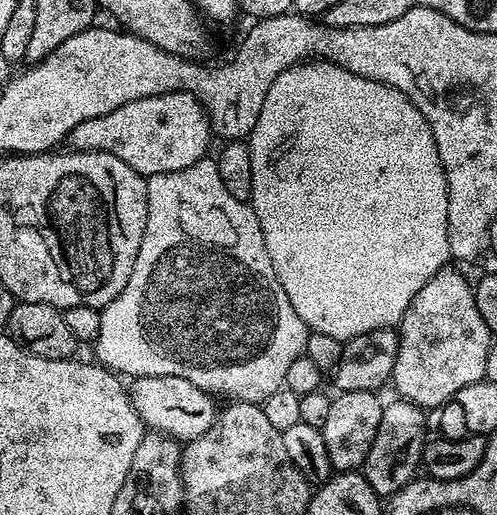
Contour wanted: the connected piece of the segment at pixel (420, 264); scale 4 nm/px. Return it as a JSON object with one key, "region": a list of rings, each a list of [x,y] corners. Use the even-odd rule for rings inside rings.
{"region":[[[303,61],[294,67],[288,67],[286,71],[282,71],[277,77],[277,81],[273,81],[273,85],[269,85],[267,96],[265,97],[265,105],[261,109],[261,117],[257,117],[257,125],[253,125],[246,144],[249,149],[249,161],[253,161],[253,189],[251,190],[249,202],[252,209],[257,213],[257,221],[261,221],[261,233],[265,237],[265,249],[269,249],[269,261],[273,261],[273,273],[277,273],[277,277],[281,281],[281,289],[285,289],[285,297],[289,297],[289,305],[293,305],[293,309],[297,309],[297,317],[301,317],[301,321],[305,321],[305,325],[311,331],[329,333],[329,337],[337,337],[341,341],[352,339],[358,335],[364,335],[370,331],[394,328],[399,320],[402,319],[403,314],[409,309],[413,297],[417,297],[419,290],[435,274],[444,270],[448,266],[447,259],[450,260],[452,258],[451,242],[447,236],[447,210],[449,209],[447,178],[443,172],[441,157],[437,153],[437,145],[433,141],[433,133],[429,129],[425,117],[421,117],[419,110],[400,91],[393,89],[387,83],[378,83],[372,79],[361,77],[357,73],[349,73],[349,69],[339,67],[335,63]]]}

